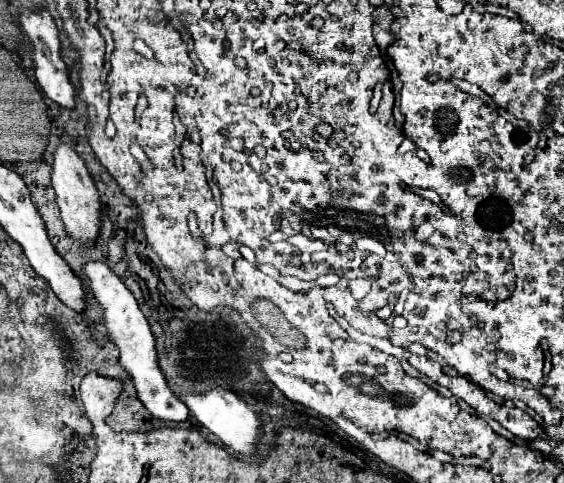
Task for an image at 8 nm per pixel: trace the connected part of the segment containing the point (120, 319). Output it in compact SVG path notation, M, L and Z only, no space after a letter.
M89 262L89 264L83 266L83 270L85 270L85 276L91 282L91 292L95 294L97 302L103 308L107 334L115 342L115 346L121 350L119 362L129 372L135 388L137 388L139 400L145 404L149 414L153 418L157 418L157 420L163 420L163 422L185 422L189 418L189 408L185 408L185 404L181 404L181 400L177 400L177 396L167 386L167 380L165 380L165 376L163 376L163 372L161 372L161 368L157 364L155 338L153 338L153 334L149 330L147 318L139 310L137 300L133 298L133 294L111 272L111 268L107 264L103 264L103 262Z

